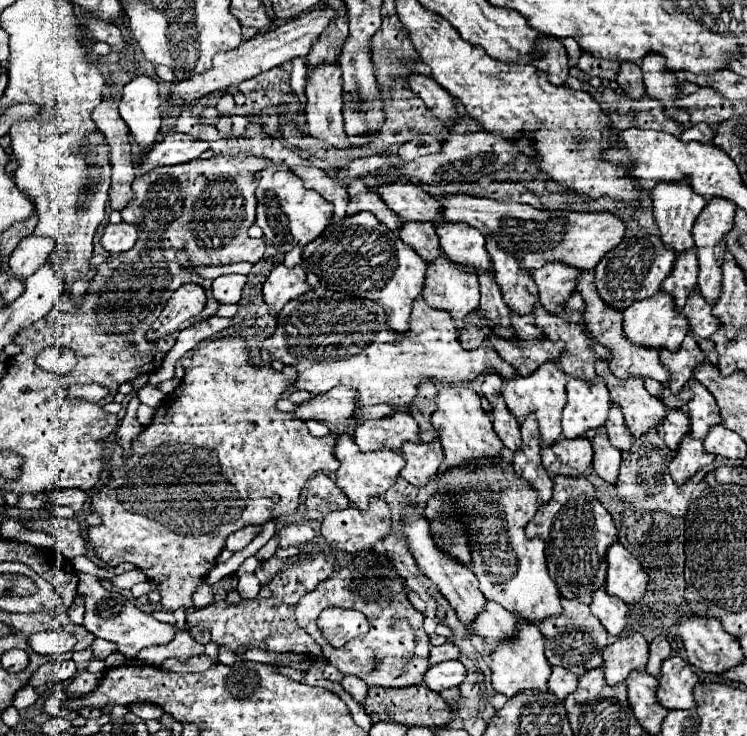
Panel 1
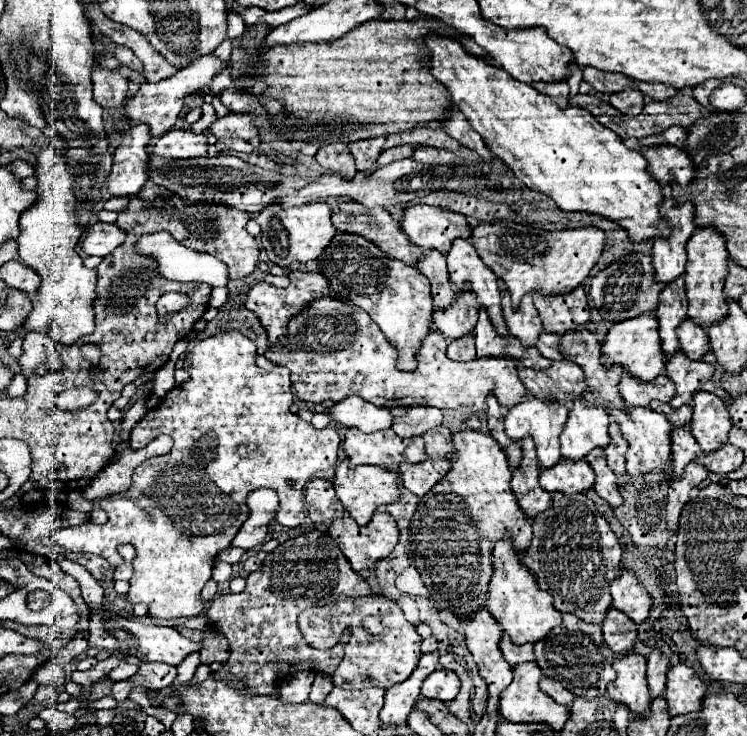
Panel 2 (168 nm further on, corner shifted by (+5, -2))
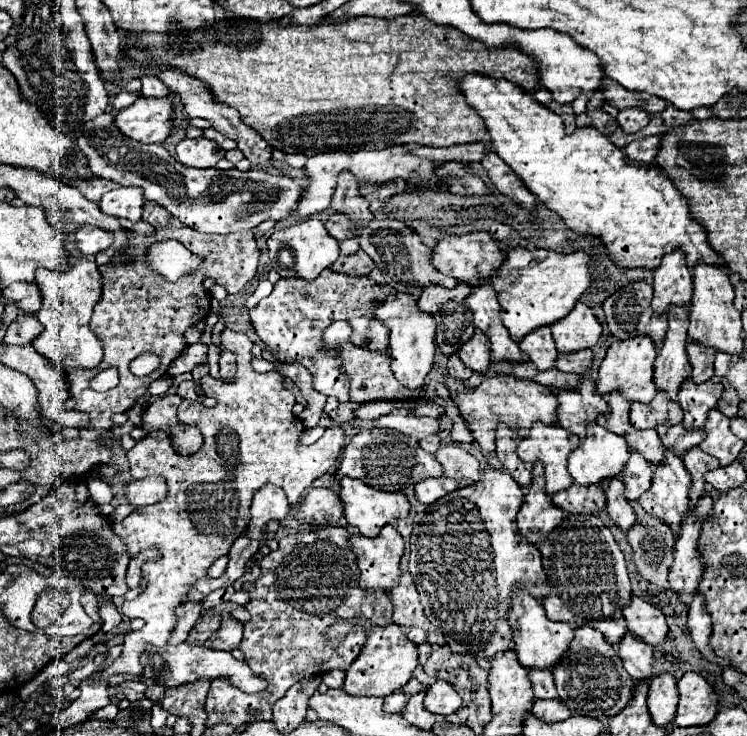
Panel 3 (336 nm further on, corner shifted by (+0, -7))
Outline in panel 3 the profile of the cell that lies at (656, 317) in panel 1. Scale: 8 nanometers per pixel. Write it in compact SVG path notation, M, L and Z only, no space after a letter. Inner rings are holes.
M634 336L628 340L612 342L612 346L606 352L606 358L600 364L596 390L598 394L606 394L612 390L620 390L630 402L650 402L656 396L656 384L654 384L654 360L656 360L656 344L648 336Z

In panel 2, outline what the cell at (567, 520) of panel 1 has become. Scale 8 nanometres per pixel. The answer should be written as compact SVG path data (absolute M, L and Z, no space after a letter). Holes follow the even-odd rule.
M553 493L553 507L545 513L539 513L533 519L533 541L531 541L531 547L525 551L523 565L535 575L539 589L551 593L553 605L557 611L561 613L567 611L587 623L601 625L601 621L605 619L605 613L611 607L609 581L621 577L621 545L615 533L611 531L609 523L597 511L595 503L589 501L583 493L577 493L571 497L563 493Z

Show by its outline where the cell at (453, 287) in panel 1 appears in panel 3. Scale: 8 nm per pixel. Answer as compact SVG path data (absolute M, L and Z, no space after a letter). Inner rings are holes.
M476 330L476 334L462 344L458 356L462 358L462 362L466 362L466 366L470 366L470 370L474 372L486 372L488 368L488 358L490 358L490 342L486 338L486 334L482 334L480 330Z

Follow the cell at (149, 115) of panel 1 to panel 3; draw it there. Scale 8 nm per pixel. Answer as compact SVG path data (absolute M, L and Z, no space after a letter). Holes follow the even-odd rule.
M118 186L102 196L100 210L116 218L128 218L132 222L138 222L144 204L146 198L140 186Z

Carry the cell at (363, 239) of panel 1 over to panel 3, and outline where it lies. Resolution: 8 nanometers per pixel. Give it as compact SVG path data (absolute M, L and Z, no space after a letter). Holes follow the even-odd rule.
M392 290L380 306L376 306L374 316L390 330L390 354L392 354L394 376L402 386L410 390L422 388L424 378L434 364L434 352L436 352L434 316L418 310L418 300L412 294L400 294L396 290Z

